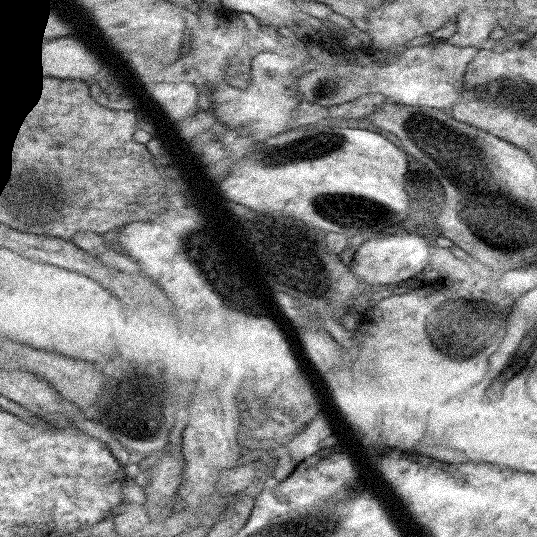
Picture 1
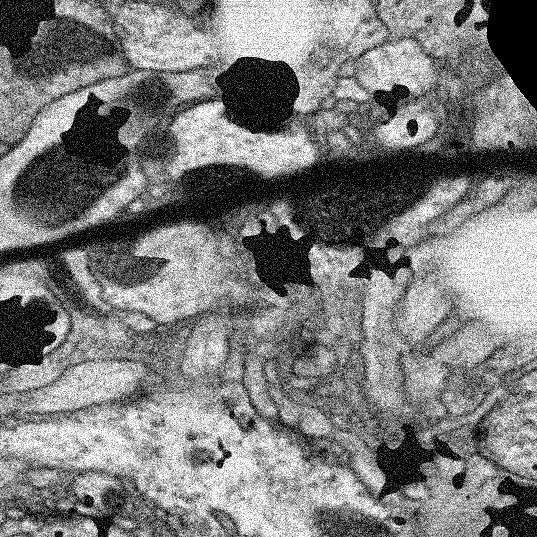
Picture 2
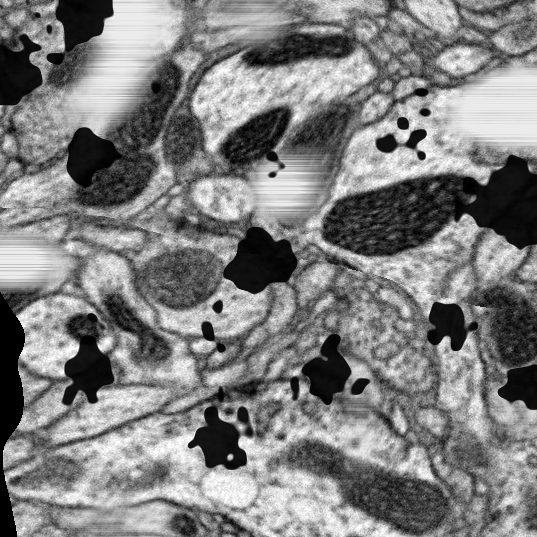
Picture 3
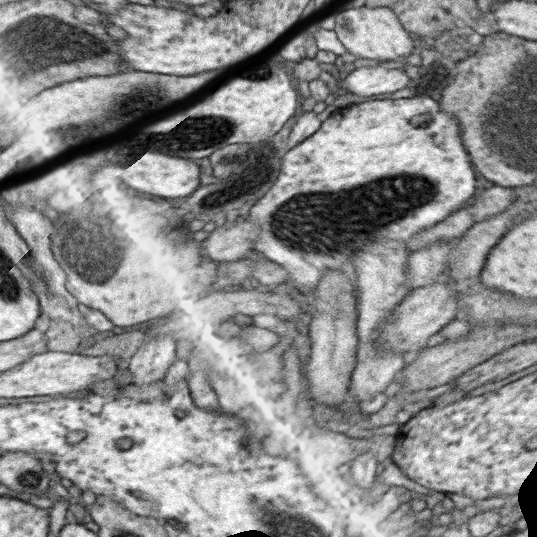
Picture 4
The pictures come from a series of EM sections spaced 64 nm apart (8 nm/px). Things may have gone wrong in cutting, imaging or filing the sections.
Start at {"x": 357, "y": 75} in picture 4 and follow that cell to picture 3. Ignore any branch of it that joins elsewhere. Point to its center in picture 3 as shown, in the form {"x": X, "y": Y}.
{"x": 457, "y": 60}

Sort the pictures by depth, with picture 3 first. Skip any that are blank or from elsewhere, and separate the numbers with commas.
3, 1, 2, 4

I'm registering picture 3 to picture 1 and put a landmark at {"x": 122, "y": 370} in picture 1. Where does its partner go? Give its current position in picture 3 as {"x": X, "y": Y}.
{"x": 509, "y": 292}

